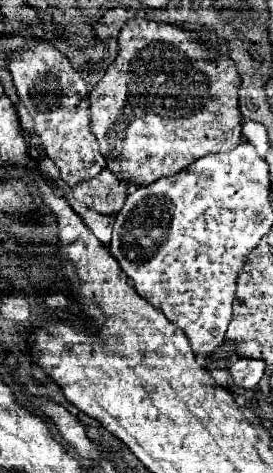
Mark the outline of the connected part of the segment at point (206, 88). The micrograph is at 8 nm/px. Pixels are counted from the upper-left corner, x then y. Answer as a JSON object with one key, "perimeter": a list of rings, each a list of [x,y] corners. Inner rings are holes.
{"perimeter":[[[134,17],[122,27],[118,41],[120,53],[90,91],[90,127],[100,143],[108,169],[118,179],[134,185],[150,185],[154,179],[186,169],[194,159],[238,147],[242,131],[238,69],[230,57],[210,61],[204,43],[196,35],[194,31],[154,23],[144,17]]]}

